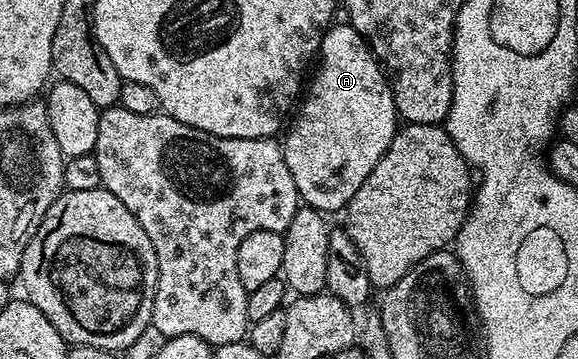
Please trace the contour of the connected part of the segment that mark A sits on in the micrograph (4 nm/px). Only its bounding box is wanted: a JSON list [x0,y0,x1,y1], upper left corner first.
[282,24,398,212]

